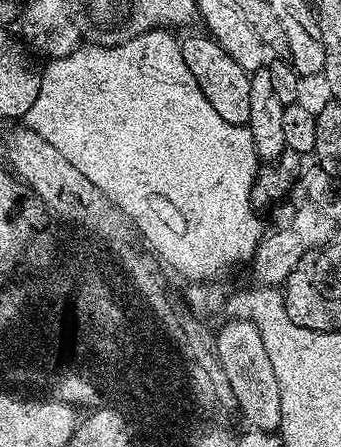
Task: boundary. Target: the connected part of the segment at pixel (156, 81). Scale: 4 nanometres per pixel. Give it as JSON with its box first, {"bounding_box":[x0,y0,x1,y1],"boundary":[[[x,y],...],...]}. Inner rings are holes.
{"bounding_box":[25,29,265,272],"boundary":[[[167,29],[147,31],[136,39],[125,39],[115,47],[100,47],[98,45],[80,46],[60,59],[51,59],[42,68],[43,80],[37,101],[25,116],[26,126],[35,128],[48,147],[57,149],[73,169],[81,169],[105,198],[114,203],[120,211],[147,211],[147,223],[179,223],[179,267],[211,267],[211,271],[226,272],[235,262],[246,264],[259,248],[265,228],[258,219],[257,211],[251,204],[251,190],[255,175],[261,166],[261,160],[254,149],[253,137],[246,125],[229,125],[213,105],[201,93],[197,81],[193,81],[193,73],[189,73],[189,65],[181,57],[181,43],[174,39],[172,32]]]}

